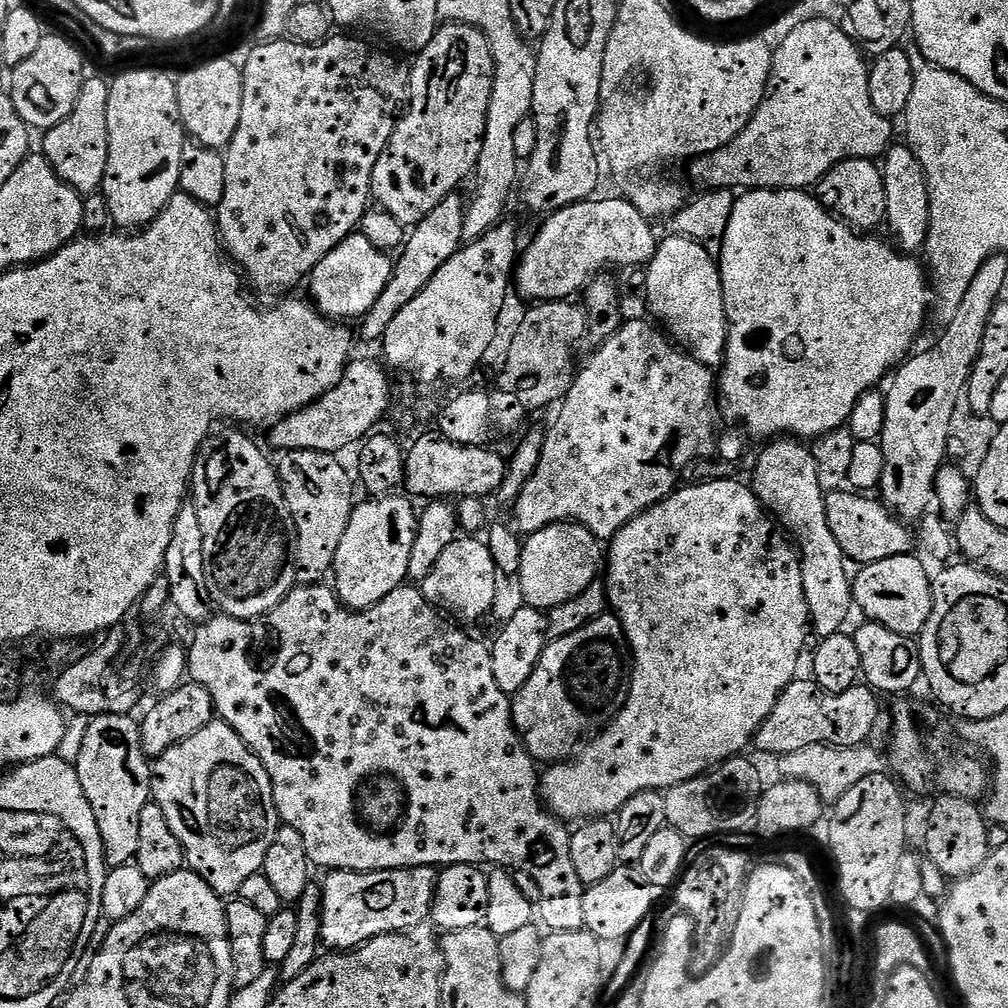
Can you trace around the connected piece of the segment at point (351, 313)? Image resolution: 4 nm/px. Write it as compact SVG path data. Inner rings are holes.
M362 234L347 236L341 244L334 246L318 266L314 266L312 275L307 277L306 285L312 291L311 303L321 316L333 322L359 321L374 302L381 297L392 276L394 260L389 253L378 250L370 238Z

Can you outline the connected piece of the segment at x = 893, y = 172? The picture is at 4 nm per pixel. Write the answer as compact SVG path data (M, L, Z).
M898 142L885 152L881 172L886 185L886 226L890 228L897 240L895 243L902 252L919 253L918 250L921 251L927 245L930 222L929 184L926 182L922 164L908 145Z

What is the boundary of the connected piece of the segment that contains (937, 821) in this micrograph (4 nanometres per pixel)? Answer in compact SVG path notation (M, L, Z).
M947 794L939 798L928 812L928 829L924 832L924 848L928 852L925 853L944 876L957 881L972 876L988 860L990 824L979 803Z

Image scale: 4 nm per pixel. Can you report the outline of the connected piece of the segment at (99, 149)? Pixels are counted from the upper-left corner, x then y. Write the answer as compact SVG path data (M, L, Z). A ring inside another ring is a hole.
M89 75L78 94L78 102L58 126L43 133L42 154L54 166L58 178L76 192L87 194L101 191L106 178L106 158L110 154L110 130L106 126L106 110L110 106L109 81Z

